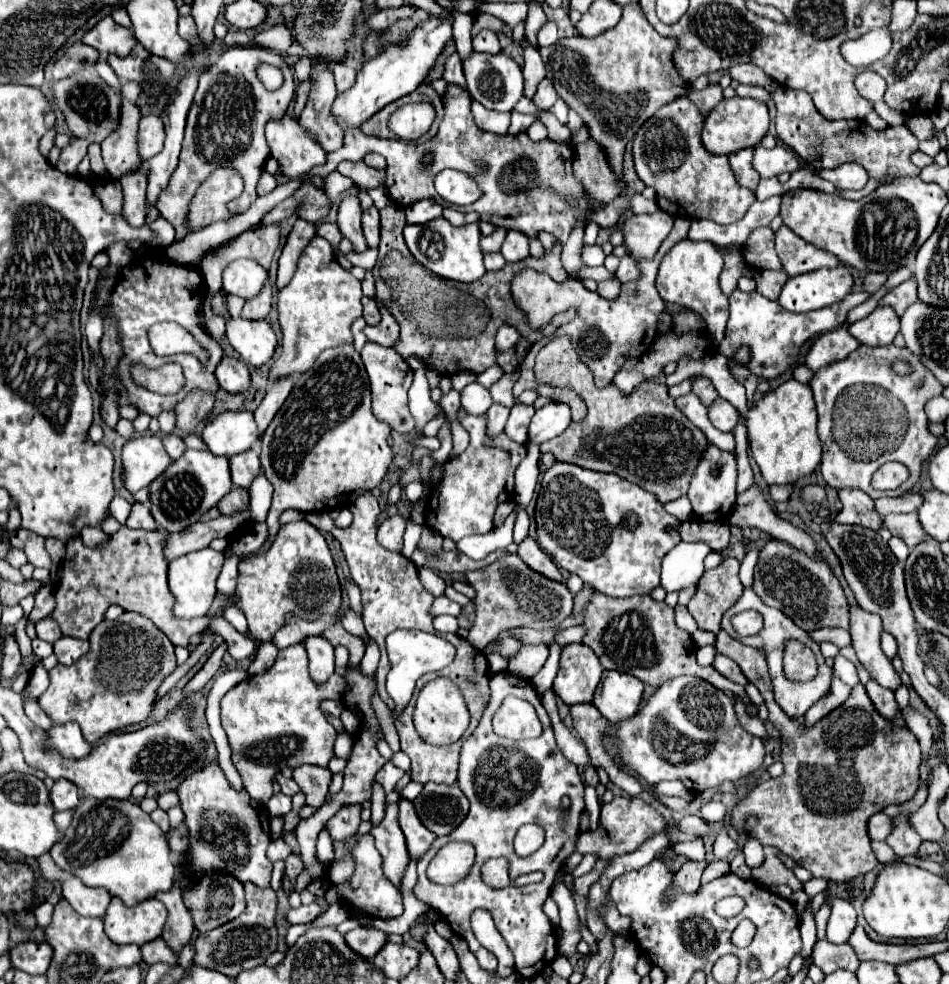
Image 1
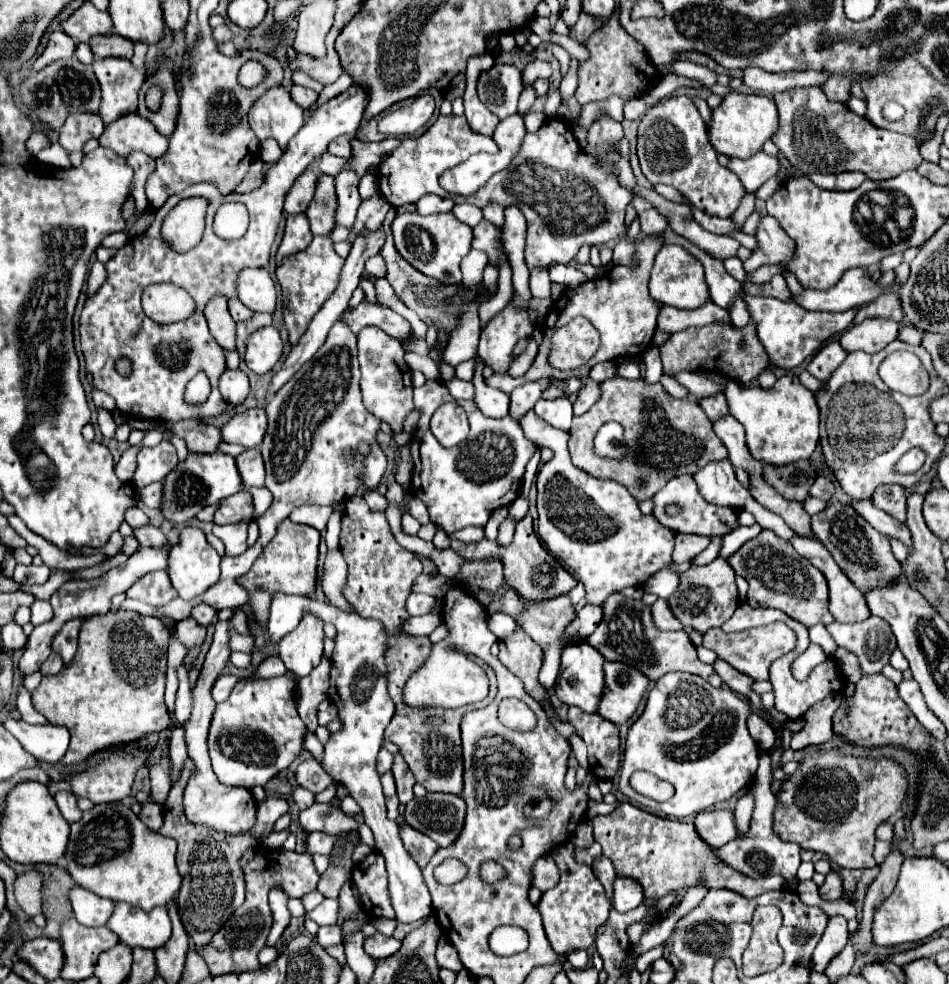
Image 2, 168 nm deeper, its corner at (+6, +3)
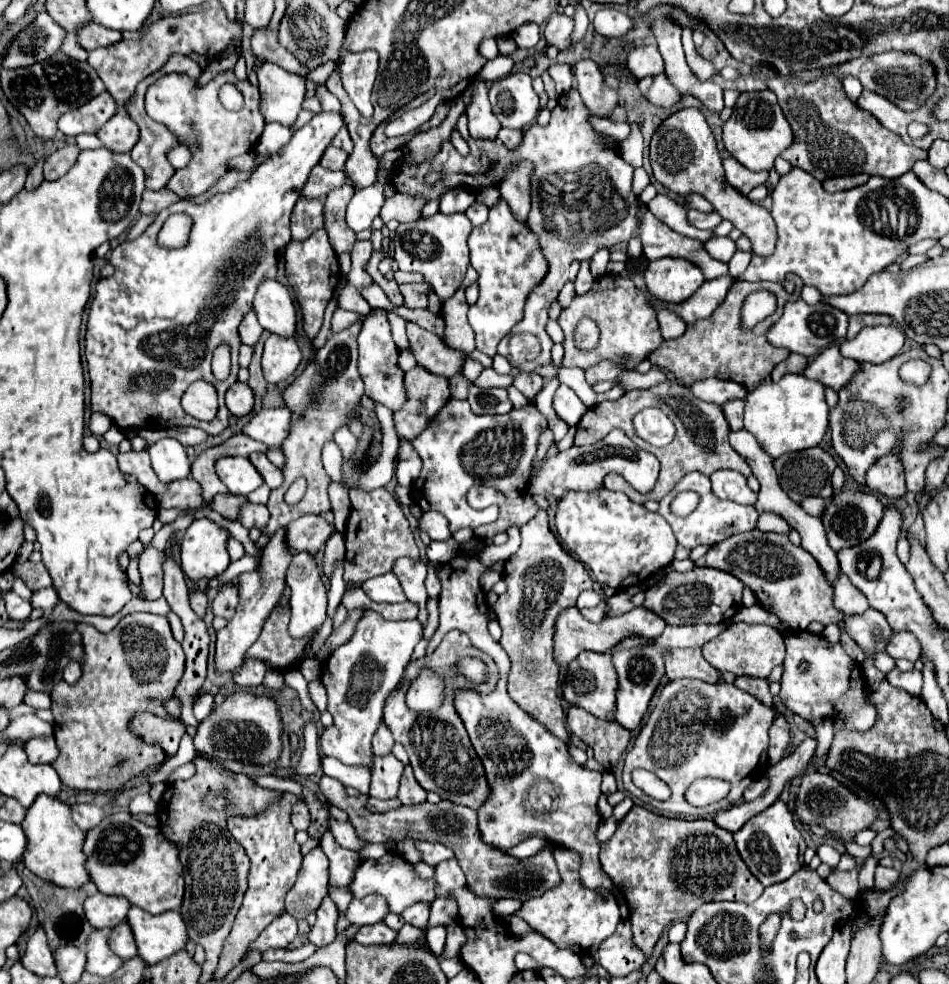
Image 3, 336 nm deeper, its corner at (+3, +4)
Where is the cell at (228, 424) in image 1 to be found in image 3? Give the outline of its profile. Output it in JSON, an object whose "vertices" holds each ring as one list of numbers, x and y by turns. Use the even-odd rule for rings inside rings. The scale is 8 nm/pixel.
{"vertices":[[263,408,249,418,243,426,243,434,263,442,267,446,281,446,289,432,289,410,281,408]]}

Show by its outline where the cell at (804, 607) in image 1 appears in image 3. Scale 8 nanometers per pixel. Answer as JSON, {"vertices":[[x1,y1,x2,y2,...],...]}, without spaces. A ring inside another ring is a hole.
{"vertices":[[759,530,735,534,719,542,719,546,713,546,695,564,719,568,737,576,755,592,759,606,777,614,783,622,791,626,791,630,805,630,811,622,819,622,823,626,835,624,831,584,823,578,823,572,819,570,815,558,811,558,811,554,807,554,807,550,803,550,801,546,793,546,787,534]]}

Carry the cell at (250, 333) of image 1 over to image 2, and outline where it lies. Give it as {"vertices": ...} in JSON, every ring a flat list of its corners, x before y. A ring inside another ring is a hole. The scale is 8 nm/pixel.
{"vertices":[[264,327,258,329,250,339,248,339,248,351,246,351,246,365,258,373,270,373,276,363,282,357,284,343,280,339,280,333,274,327]]}

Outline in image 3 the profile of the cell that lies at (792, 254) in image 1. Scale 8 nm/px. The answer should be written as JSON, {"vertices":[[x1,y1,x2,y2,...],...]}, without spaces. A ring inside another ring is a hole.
{"vertices":[[683,108,671,114,669,118,665,118,661,126,653,132,649,144,649,158,651,158,653,176,659,184,663,184,665,188,669,188,679,196,689,192,705,196,725,220,731,220,733,226,739,228,743,236,751,240,753,254,769,256,771,252,775,252,777,230,771,212,761,204,751,202,747,196,739,194,733,186,727,186,721,158,715,148,715,138,699,108]]}

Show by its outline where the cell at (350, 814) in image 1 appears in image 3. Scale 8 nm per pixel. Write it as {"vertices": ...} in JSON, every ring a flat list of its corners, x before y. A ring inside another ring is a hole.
{"vertices":[[317,844,303,856,303,866,295,886,285,896,285,910,299,918,315,912,321,900,327,896,327,880,329,880,329,858]]}

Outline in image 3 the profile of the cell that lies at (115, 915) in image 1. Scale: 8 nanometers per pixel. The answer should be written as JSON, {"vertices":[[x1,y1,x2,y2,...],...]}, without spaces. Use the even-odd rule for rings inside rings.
{"vertices":[[131,906,127,912,127,924,133,930,139,956,149,966,169,958,187,944,187,928,177,910,153,916,137,906]]}

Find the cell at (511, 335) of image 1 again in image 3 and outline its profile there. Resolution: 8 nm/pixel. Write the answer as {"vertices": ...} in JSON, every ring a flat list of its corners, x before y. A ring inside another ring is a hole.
{"vertices":[[519,162,513,166,513,170,507,174,507,178,497,186,503,200,511,206,511,212,519,222,527,222,527,214,531,208,531,198,529,198,529,176,531,176,531,164,529,162]]}

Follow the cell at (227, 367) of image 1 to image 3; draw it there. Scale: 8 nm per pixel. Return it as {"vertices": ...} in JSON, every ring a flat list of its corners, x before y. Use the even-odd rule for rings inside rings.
{"vertices":[[235,382,227,390,227,408,233,416,249,414,253,408,253,400,255,400,255,394,249,388,249,384,245,384,245,382]]}

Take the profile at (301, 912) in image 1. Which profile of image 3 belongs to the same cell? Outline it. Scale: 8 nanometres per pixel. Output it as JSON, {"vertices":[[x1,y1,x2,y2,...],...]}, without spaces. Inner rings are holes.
{"vertices":[[365,896,363,900,351,900,345,918,351,924,375,924,389,914,387,902,381,896]]}

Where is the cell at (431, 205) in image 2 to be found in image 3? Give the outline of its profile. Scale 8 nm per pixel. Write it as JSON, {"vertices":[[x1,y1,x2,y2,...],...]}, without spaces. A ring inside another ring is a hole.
{"vertices":[[463,188,449,190,449,192,445,192,445,194,441,196,439,212,441,212,441,214,465,212,473,202,475,202,475,194,471,194,469,190,463,190]]}

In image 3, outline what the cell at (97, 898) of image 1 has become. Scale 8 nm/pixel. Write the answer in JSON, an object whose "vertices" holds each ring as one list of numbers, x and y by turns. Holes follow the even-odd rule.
{"vertices":[[101,892,89,896,83,904,85,918,93,928,115,928,119,922,125,920,125,914,129,910,129,902,121,896,105,896]]}

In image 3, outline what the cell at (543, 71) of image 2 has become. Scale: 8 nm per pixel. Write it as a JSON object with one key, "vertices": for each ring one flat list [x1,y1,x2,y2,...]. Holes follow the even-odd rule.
{"vertices":[[551,64,549,66,549,76,555,80,557,84,557,94,567,94,567,90,571,90,573,84,573,76,569,72,569,64]]}

